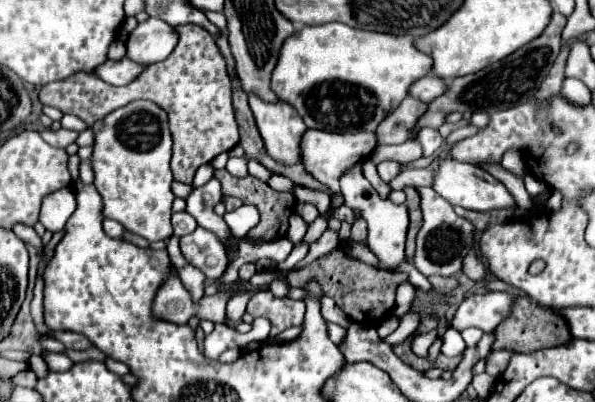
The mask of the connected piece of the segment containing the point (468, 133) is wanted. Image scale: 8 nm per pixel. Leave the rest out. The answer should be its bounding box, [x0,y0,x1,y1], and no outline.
[445,125,479,143]

